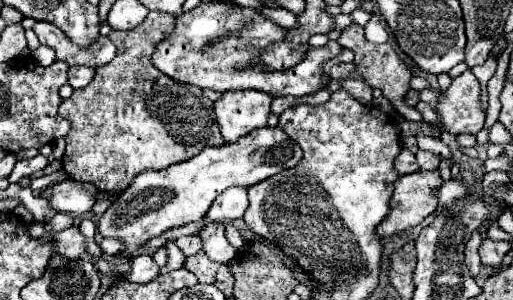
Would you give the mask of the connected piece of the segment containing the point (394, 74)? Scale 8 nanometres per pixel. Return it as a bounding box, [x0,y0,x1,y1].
[338,24,422,122]

